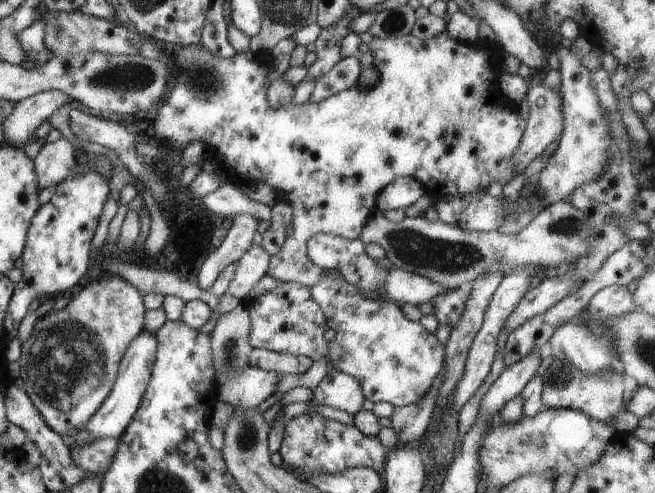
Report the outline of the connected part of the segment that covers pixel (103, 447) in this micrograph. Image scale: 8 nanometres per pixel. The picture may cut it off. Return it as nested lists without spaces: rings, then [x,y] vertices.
[[[114,437],[97,438],[89,443],[74,445],[70,456],[82,470],[104,474],[116,454],[118,443],[119,439]]]

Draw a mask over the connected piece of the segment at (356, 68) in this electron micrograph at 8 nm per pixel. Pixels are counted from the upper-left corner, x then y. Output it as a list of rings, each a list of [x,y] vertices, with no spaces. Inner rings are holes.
[[[359,55],[344,57],[316,82],[313,94],[307,103],[318,102],[340,91],[349,89],[359,81],[362,68]]]

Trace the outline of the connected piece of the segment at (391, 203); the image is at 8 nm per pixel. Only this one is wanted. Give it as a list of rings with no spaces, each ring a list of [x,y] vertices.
[[[396,177],[380,191],[375,206],[383,213],[387,210],[408,208],[425,193],[423,184],[416,178]]]

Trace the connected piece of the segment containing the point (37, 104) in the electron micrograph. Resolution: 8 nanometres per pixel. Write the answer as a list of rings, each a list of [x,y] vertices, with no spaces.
[[[48,89],[16,103],[13,113],[1,124],[5,134],[4,145],[24,147],[32,141],[36,128],[71,100],[61,90]]]

